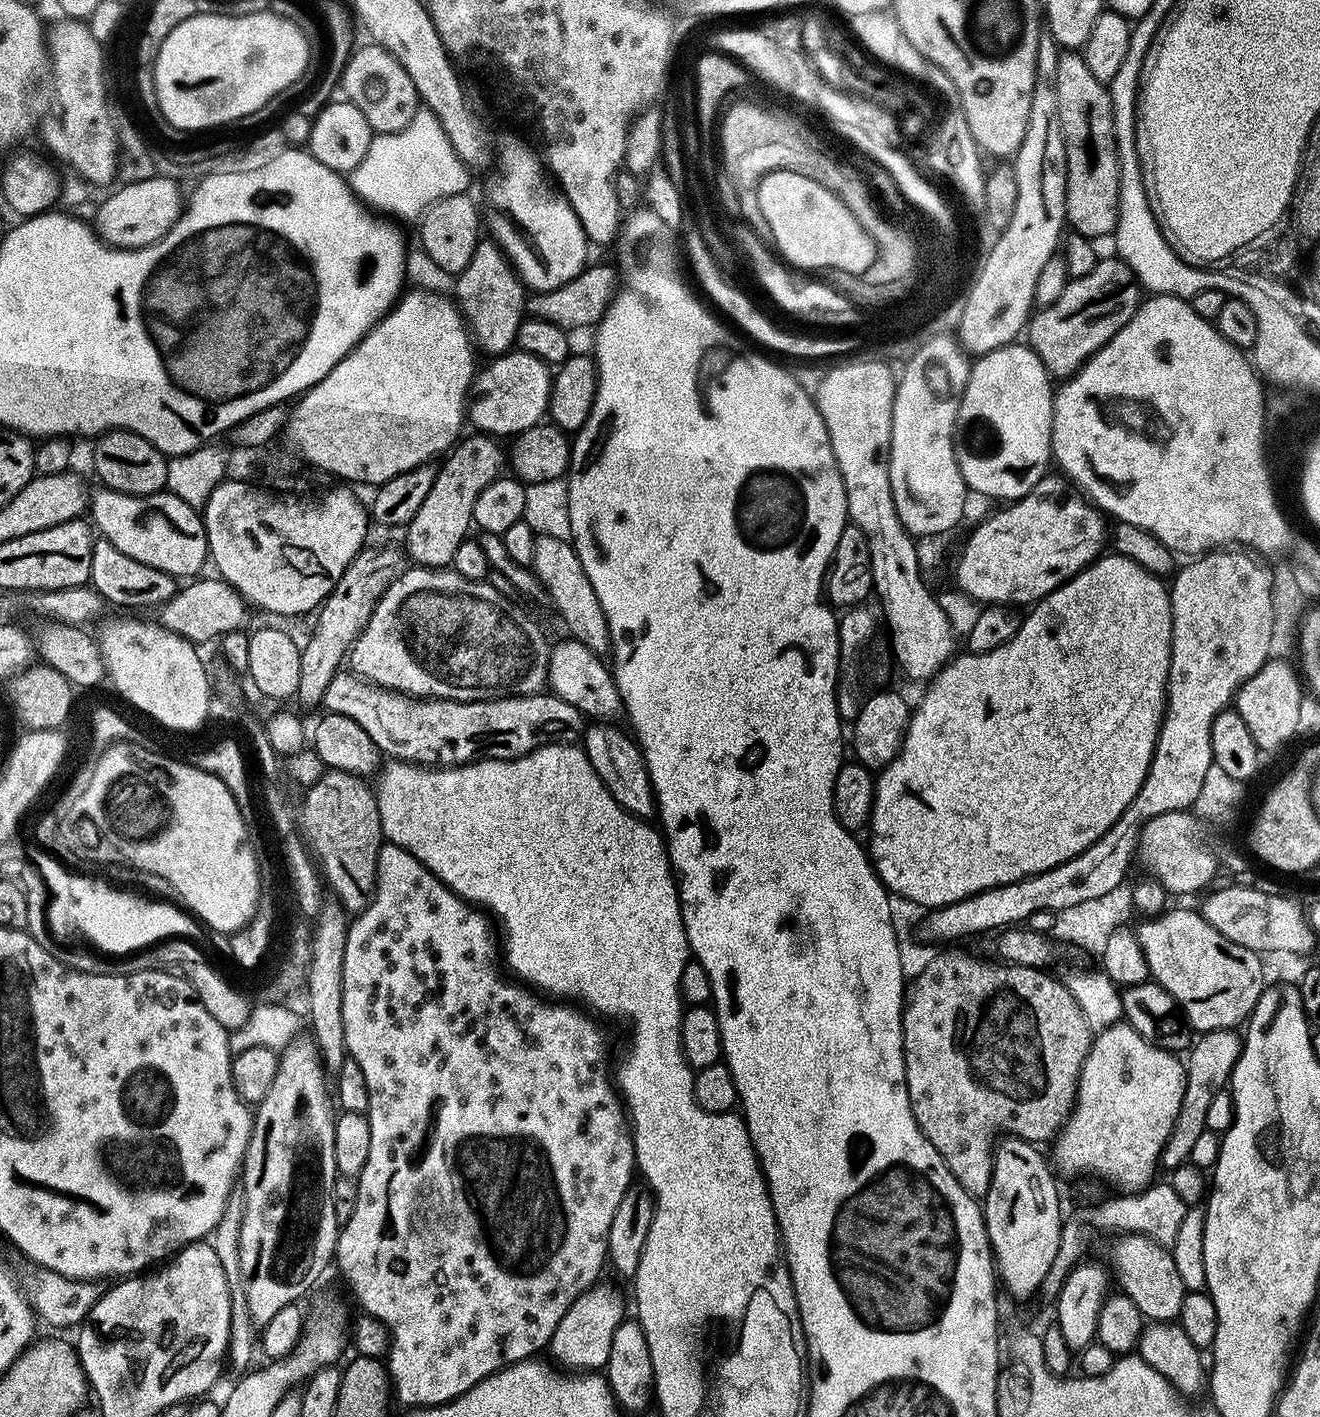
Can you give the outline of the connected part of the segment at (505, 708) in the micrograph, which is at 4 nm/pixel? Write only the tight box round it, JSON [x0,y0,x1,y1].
[321,670,586,768]

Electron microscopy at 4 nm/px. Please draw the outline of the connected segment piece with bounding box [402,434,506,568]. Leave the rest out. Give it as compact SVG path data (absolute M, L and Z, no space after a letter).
M471 434L465 435L443 457L444 465L441 463L436 469L436 477L434 478L434 486L430 486L430 494L426 494L426 499L422 501L422 507L418 509L418 514L414 514L414 518L406 525L408 532L404 536L403 551L406 553L407 559L413 565L421 568L446 568L451 565L454 558L454 550L458 550L458 546L469 535L468 528L473 527L472 511L474 510L474 502L478 502L478 494L482 494L482 490L486 490L486 486L490 486L490 482L499 480L506 468L506 448L504 448L499 439L492 435Z

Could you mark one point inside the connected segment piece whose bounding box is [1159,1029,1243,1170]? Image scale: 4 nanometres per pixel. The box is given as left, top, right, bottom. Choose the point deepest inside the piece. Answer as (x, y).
(1212, 1057)

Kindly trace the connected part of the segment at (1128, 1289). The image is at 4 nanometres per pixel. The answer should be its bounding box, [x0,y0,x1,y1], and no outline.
[1111,1234,1185,1322]

